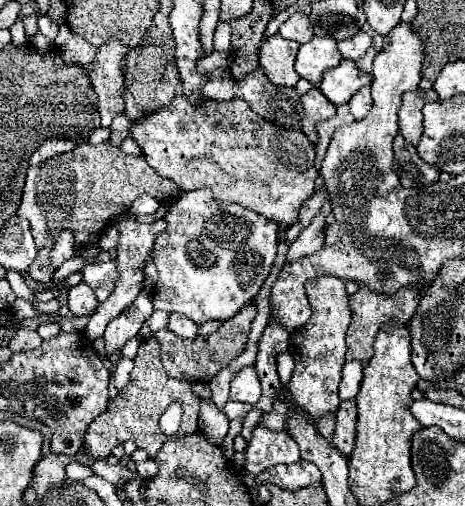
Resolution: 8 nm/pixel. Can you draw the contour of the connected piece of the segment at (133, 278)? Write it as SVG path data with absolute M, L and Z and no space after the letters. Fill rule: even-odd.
M124 220L118 224L120 228L120 240L118 240L118 256L116 256L116 268L118 268L118 280L116 280L116 288L112 290L112 294L98 304L96 314L90 316L88 326L86 326L86 336L88 340L98 340L104 336L106 324L110 320L114 320L116 316L122 314L124 308L128 308L136 296L142 292L142 282L144 282L144 268L148 262L152 262L152 246L156 236L166 228L166 220L154 220L154 222L134 222L134 220Z

